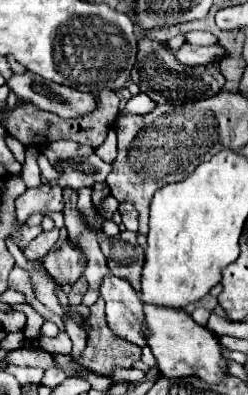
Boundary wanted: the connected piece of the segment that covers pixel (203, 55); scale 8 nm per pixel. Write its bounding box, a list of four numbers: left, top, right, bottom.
[175,45,225,65]

